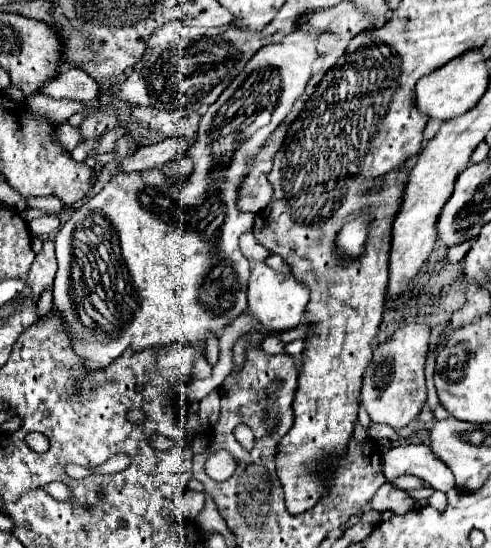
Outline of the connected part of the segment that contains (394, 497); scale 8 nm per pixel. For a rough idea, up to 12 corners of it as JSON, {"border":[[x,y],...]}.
{"border":[[386,482],[370,500],[378,512],[404,514],[414,500],[406,490]]}

